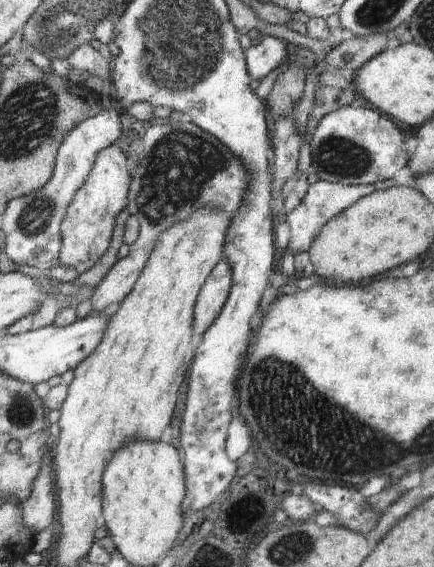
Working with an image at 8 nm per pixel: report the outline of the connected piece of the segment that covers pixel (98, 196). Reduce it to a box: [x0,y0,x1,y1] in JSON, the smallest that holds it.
[59,145,130,275]

